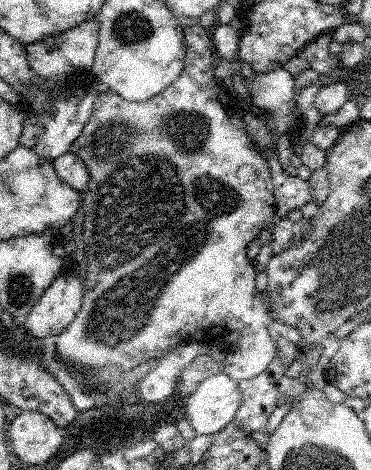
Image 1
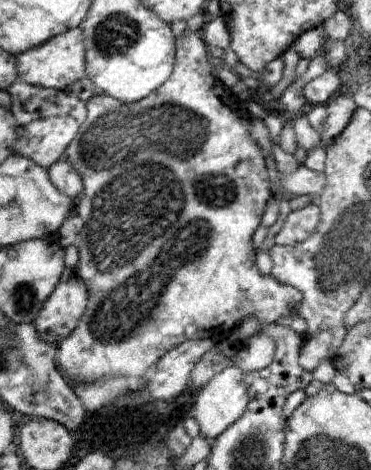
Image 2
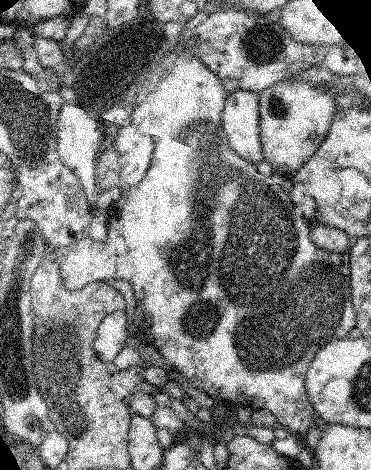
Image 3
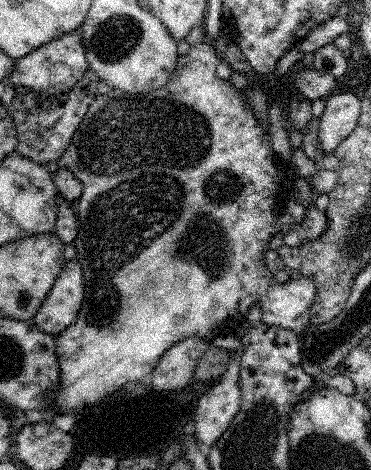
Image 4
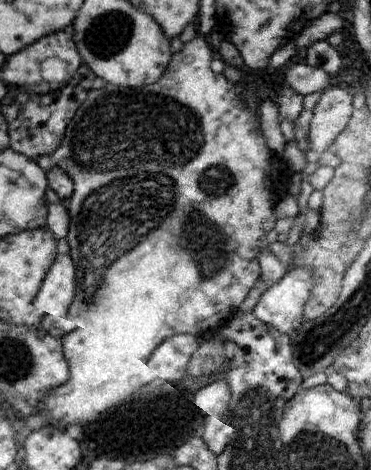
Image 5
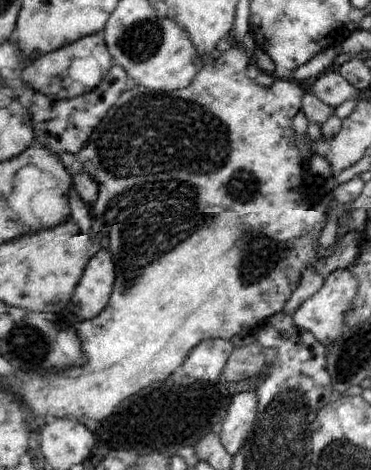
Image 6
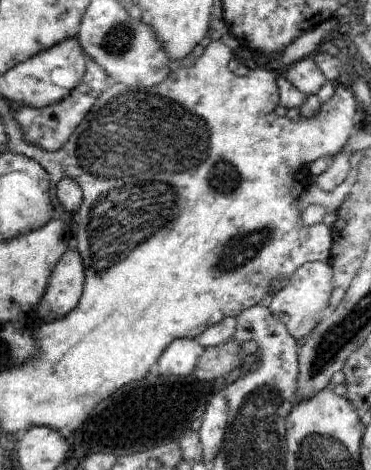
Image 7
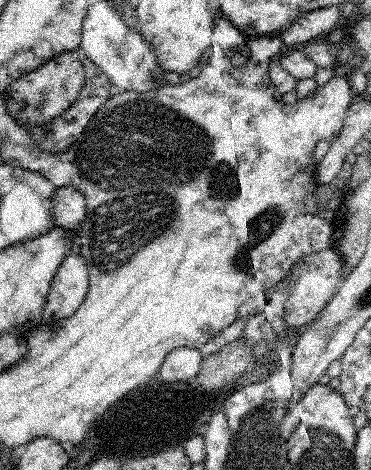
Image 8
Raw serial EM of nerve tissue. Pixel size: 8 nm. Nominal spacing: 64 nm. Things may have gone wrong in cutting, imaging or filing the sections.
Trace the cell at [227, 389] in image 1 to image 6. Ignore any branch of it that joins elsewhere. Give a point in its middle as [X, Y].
[236, 429]

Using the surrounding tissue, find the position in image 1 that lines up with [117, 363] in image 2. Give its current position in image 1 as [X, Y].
[110, 361]

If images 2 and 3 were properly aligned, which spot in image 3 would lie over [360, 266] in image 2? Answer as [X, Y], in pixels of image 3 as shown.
[41, 336]

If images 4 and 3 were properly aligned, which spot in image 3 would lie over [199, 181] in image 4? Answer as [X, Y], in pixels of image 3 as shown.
[222, 314]

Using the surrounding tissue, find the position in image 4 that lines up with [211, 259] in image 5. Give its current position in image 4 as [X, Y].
[219, 263]

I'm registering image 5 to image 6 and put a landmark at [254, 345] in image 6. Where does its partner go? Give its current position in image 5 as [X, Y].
[218, 339]

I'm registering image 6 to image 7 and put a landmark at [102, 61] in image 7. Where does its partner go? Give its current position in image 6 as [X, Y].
[125, 60]

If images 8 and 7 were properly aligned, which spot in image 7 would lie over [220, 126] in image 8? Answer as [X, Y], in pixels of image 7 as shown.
[218, 117]

